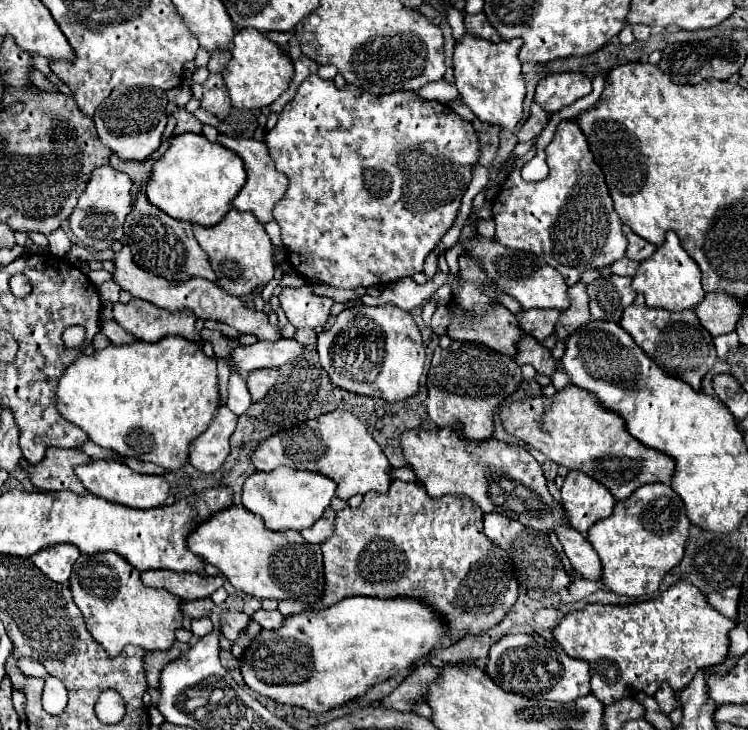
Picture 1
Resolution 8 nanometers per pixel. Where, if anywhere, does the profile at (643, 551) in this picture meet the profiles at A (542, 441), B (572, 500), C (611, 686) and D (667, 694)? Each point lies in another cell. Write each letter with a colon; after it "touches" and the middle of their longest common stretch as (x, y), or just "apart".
A: touches (641, 487)
B: touches (604, 518)
C: touches (649, 596)
D: apart

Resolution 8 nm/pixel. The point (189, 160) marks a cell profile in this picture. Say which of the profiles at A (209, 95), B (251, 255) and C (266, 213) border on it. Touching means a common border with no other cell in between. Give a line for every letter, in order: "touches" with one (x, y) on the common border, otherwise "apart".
A: apart
B: touches (215, 223)
C: touches (243, 168)

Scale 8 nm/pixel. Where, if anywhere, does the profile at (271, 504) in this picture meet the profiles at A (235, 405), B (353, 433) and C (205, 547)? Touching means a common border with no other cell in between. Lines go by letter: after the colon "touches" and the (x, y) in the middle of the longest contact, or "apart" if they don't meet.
A: apart
B: touches (305, 470)
C: touches (264, 522)

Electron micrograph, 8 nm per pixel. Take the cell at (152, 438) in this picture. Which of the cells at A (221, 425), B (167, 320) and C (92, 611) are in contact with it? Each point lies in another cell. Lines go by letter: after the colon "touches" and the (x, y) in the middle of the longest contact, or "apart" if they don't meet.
A: touches (201, 433)
B: touches (171, 334)
C: apart

